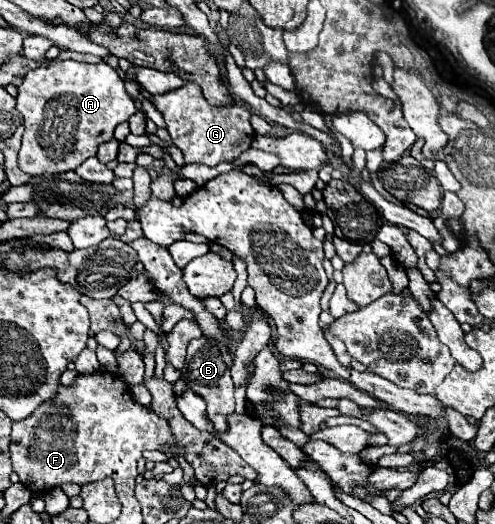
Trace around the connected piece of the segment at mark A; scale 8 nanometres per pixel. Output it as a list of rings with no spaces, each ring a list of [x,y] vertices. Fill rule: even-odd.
[[[75,60],[49,62],[49,64],[37,66],[35,70],[29,70],[23,84],[19,86],[17,110],[25,118],[23,146],[19,150],[17,164],[29,176],[61,174],[67,170],[75,170],[81,162],[97,154],[99,144],[109,142],[113,138],[113,130],[117,124],[129,120],[129,116],[137,112],[135,102],[125,92],[123,80],[109,64],[105,62],[85,64],[85,62],[75,62]]]

